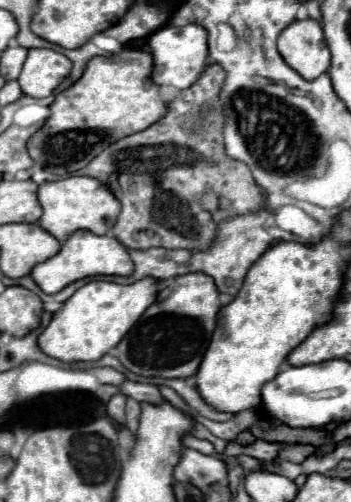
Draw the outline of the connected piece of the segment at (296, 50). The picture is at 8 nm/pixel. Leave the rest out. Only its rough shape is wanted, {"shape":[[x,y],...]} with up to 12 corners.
{"shape":[[314,19],[290,23],[278,53],[304,79],[330,67]]}

